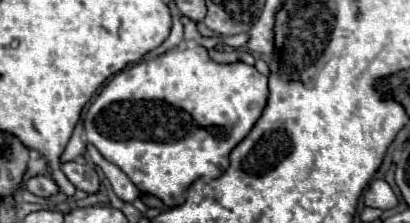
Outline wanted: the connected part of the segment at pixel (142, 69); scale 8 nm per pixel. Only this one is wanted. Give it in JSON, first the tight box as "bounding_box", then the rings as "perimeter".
{"bounding_box":[84,46,268,206],"perimeter":[[[190,46],[190,48],[176,48],[176,50],[168,50],[156,58],[148,58],[142,60],[138,64],[134,64],[132,68],[122,70],[120,74],[116,74],[98,94],[98,98],[90,104],[86,116],[84,116],[84,128],[86,128],[86,140],[88,144],[96,146],[98,152],[112,164],[116,164],[134,184],[140,192],[148,192],[154,194],[156,198],[160,198],[166,206],[180,206],[180,202],[184,202],[184,190],[198,178],[206,176],[206,178],[218,178],[230,164],[228,156],[232,152],[232,148],[236,144],[240,144],[244,140],[244,136],[252,130],[252,126],[256,124],[256,120],[260,118],[262,110],[266,108],[268,102],[268,78],[264,74],[260,74],[254,66],[248,66],[244,62],[234,62],[234,64],[216,64],[210,60],[208,52],[204,46]]]}

